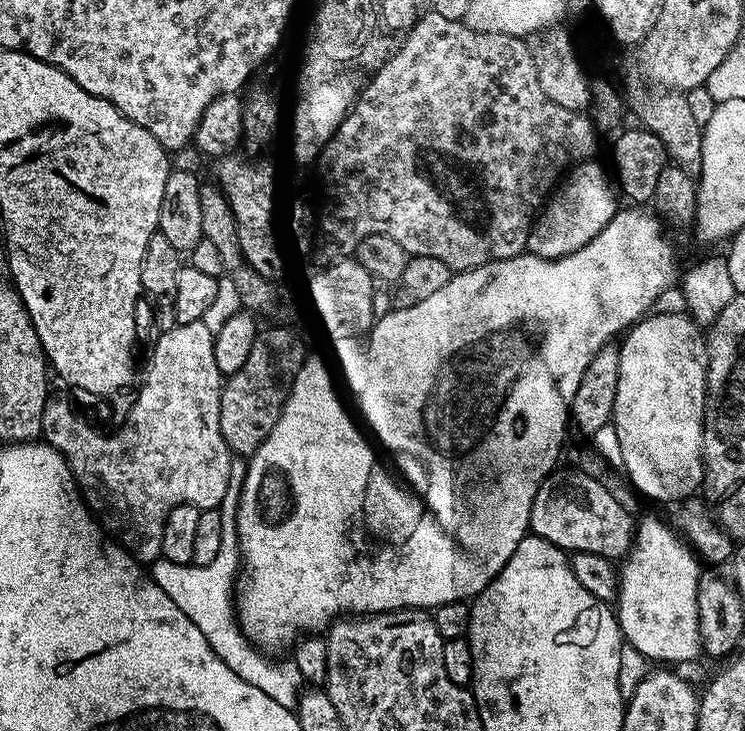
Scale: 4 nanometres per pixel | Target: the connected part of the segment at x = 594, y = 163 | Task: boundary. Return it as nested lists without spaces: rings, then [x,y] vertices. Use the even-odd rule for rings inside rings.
[[[592,158],[577,164],[563,181],[559,191],[547,201],[536,227],[532,229],[530,248],[535,255],[547,260],[557,260],[582,250],[621,211],[621,193],[618,191],[617,181],[616,184],[612,181],[613,173],[608,173],[598,161],[599,159]]]

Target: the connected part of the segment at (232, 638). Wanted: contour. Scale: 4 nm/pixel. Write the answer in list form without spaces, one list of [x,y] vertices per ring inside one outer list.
[[[233,457],[230,466],[230,479],[226,484],[226,493],[220,503],[221,516],[221,549],[218,550],[214,562],[209,564],[179,564],[163,558],[153,560],[150,565],[150,575],[164,593],[172,599],[174,606],[206,634],[206,642],[250,686],[258,686],[262,694],[267,694],[278,702],[278,706],[286,706],[295,709],[298,699],[298,676],[291,667],[283,668],[272,660],[267,660],[265,653],[257,648],[255,643],[249,641],[240,628],[240,622],[236,619],[234,611],[234,585],[238,579],[238,573],[242,568],[240,559],[240,543],[237,538],[237,508],[240,501],[240,488],[244,484],[247,472],[247,461],[243,457]]]

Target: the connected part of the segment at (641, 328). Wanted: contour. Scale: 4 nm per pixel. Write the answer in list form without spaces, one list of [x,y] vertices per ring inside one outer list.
[[[680,312],[645,315],[628,329],[620,348],[618,394],[611,423],[618,430],[628,483],[648,500],[683,502],[704,482],[708,342],[701,325]]]

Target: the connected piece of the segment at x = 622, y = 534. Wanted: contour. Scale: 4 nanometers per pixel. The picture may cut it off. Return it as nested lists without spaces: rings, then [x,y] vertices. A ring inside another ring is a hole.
[[[553,474],[540,483],[534,506],[530,510],[528,527],[531,535],[560,548],[565,554],[581,552],[613,562],[623,561],[634,543],[632,514],[627,509],[620,508],[601,484],[596,481],[585,483],[577,476]]]

